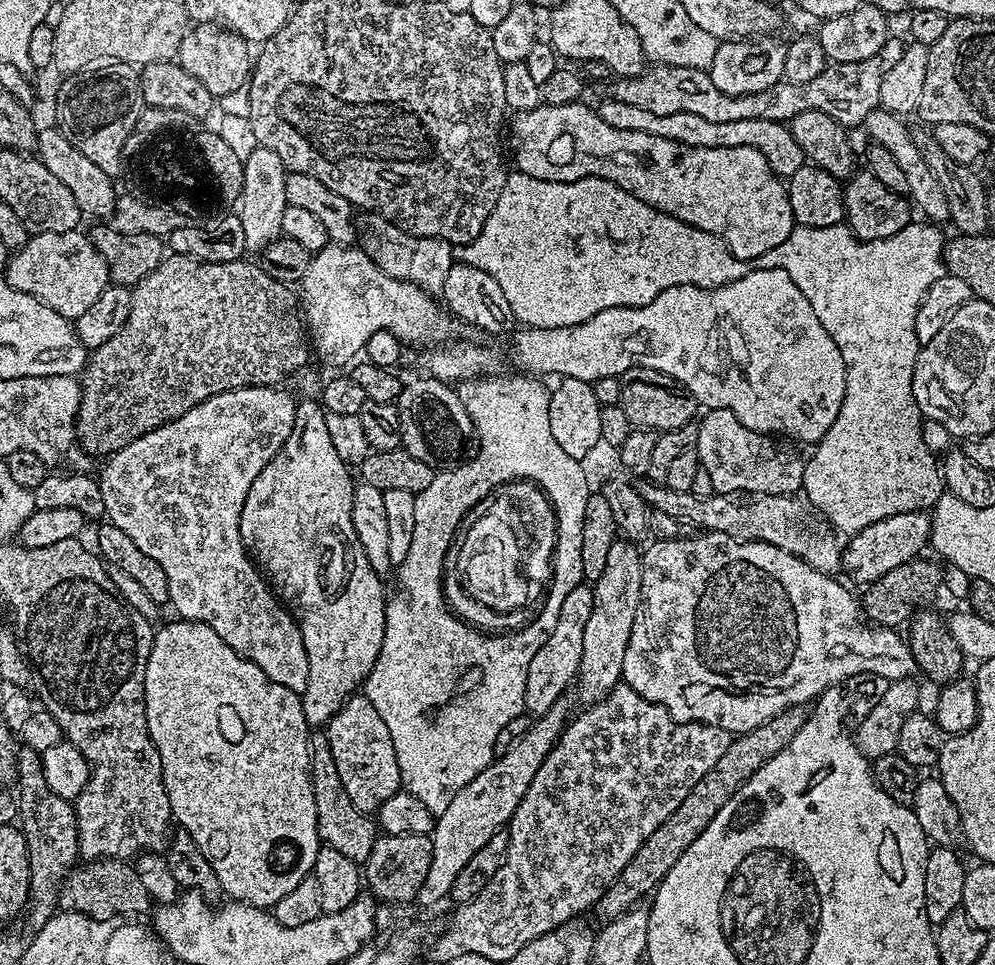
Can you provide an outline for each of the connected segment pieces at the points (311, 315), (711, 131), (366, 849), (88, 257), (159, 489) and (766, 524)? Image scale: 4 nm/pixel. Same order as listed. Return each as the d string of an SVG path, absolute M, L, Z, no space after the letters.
M329 242L322 251L313 255L302 281L302 315L310 333L311 343L314 345L315 355L316 352L320 355L322 363L351 365L363 353L371 336L378 334L378 330L394 334L394 338L398 338L405 346L440 346L453 339L454 317L433 293L422 291L408 280L399 280L386 274L372 261L372 257L363 247L356 247Z
M605 99L604 105L599 105L598 111L607 124L618 130L638 130L649 132L662 138L677 140L690 146L699 148L725 148L749 144L756 148L770 162L777 176L787 178L794 174L806 163L802 146L794 140L794 134L787 123L779 120L766 120L763 116L758 118L742 118L740 122L709 122L707 118L698 118L698 114L650 114L650 110L642 110L639 106L630 106L626 102Z
M316 730L310 736L310 775L314 790L314 810L318 814L318 834L321 845L339 850L346 854L355 864L363 865L370 858L378 837L378 828L372 824L367 815L350 802L350 794L346 794L346 786L342 786L342 777L338 774L338 766L334 766L334 754L330 754L330 742L327 731Z
M80 230L63 232L62 234L32 236L26 242L26 246L17 248L11 253L6 269L6 279L14 290L24 291L27 295L32 295L71 322L75 322L82 314L86 314L94 306L94 302L98 302L102 290L109 287L110 284L106 262L92 245L91 239L85 233L83 236Z
M257 386L214 394L214 398L186 410L186 414L182 414L177 420L150 430L142 438L130 442L130 446L126 446L121 452L107 457L105 464L108 465L105 466L104 473L99 473L98 479L107 519L114 526L118 526L118 530L130 534L130 538L134 538L134 546L138 546L142 554L150 554L150 558L154 558L154 562L158 562L158 566L166 570L166 582L170 582L170 604L171 607L176 607L175 615L185 620L199 620L200 623L210 626L210 630L214 630L214 634L218 634L218 638L222 638L226 646L233 648L239 656L257 664L274 682L302 694L306 690L306 682L310 682L310 658L306 658L306 646L302 642L300 625L294 619L293 613L278 599L269 581L248 555L240 533L242 506L246 502L246 494L250 494L250 486L254 486L254 478L258 478L258 474L262 474L264 467L276 457L286 438L290 438L294 426L297 401L291 400L286 393L279 392L280 390L276 386Z
M644 482L639 489L644 501L655 511L670 514L670 518L678 518L683 525L693 524L696 527L693 529L726 534L735 540L757 540L778 546L819 572L836 574L841 571L842 544L836 541L837 533L827 523L819 524L812 517L813 509L799 495L761 496L753 499L753 504L732 504L733 497L728 494L698 498L692 492L670 490L660 482Z

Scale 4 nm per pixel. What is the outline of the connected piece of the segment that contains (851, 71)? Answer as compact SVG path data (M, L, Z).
M889 38L874 54L874 58L866 58L866 62L846 62L845 64L832 64L825 67L818 78L805 84L789 84L781 82L770 86L770 94L776 92L778 100L786 100L786 122L791 122L798 114L806 114L810 110L818 110L822 114L830 114L830 118L837 120L845 126L863 125L865 118L875 108L880 107L880 91L882 90L882 78L886 78L894 65L902 58L905 41Z

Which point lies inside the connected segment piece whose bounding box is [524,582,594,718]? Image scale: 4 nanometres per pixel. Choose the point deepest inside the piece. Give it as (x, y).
(556, 666)

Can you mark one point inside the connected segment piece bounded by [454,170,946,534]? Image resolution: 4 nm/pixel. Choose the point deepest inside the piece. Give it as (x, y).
(562, 253)

